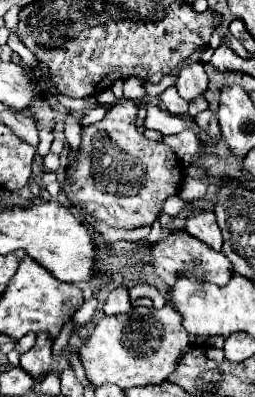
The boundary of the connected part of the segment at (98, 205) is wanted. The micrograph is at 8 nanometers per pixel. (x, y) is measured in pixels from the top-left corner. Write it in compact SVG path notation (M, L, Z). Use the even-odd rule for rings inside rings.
M120 99L110 107L106 117L96 123L98 127L86 125L82 129L82 145L66 169L66 181L62 185L66 197L82 215L90 215L110 227L136 229L152 225L166 197L178 193L182 185L182 165L176 155L168 145L148 141L138 133L134 123L136 103Z

